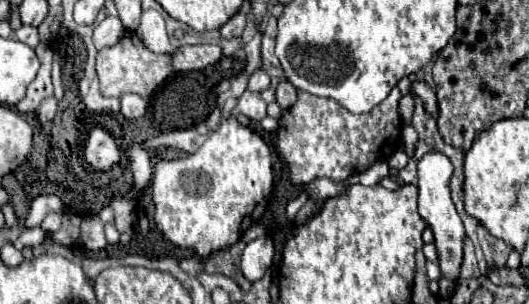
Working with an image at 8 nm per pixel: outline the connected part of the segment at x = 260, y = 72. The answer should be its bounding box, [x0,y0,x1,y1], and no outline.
[248,67,270,91]

